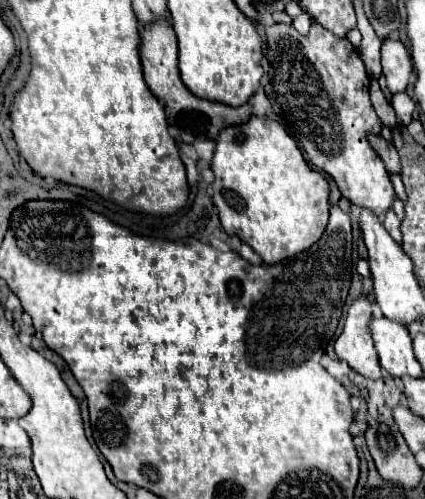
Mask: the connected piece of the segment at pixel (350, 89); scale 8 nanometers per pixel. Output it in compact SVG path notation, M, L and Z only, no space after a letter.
M282 22L270 24L266 26L266 40L268 40L268 46L264 48L266 78L262 80L262 88L272 104L274 114L280 118L286 130L302 144L310 162L334 178L342 196L346 196L356 206L364 206L372 210L378 216L386 212L392 206L394 188L388 178L388 170L384 162L366 140L368 132L380 134L382 122L378 120L370 104L370 96L368 96L370 78L366 74L358 50L348 42L348 38L336 38L320 24L312 24L308 36L302 36L292 24L282 24Z

